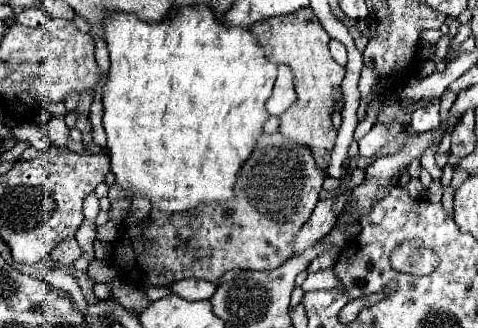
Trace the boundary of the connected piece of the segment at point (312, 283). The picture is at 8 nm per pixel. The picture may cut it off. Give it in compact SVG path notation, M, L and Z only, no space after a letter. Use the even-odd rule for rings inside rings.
M323 269L323 271L315 271L309 273L305 283L301 285L303 291L313 291L313 289L333 289L333 287L341 287L333 275L333 269Z

